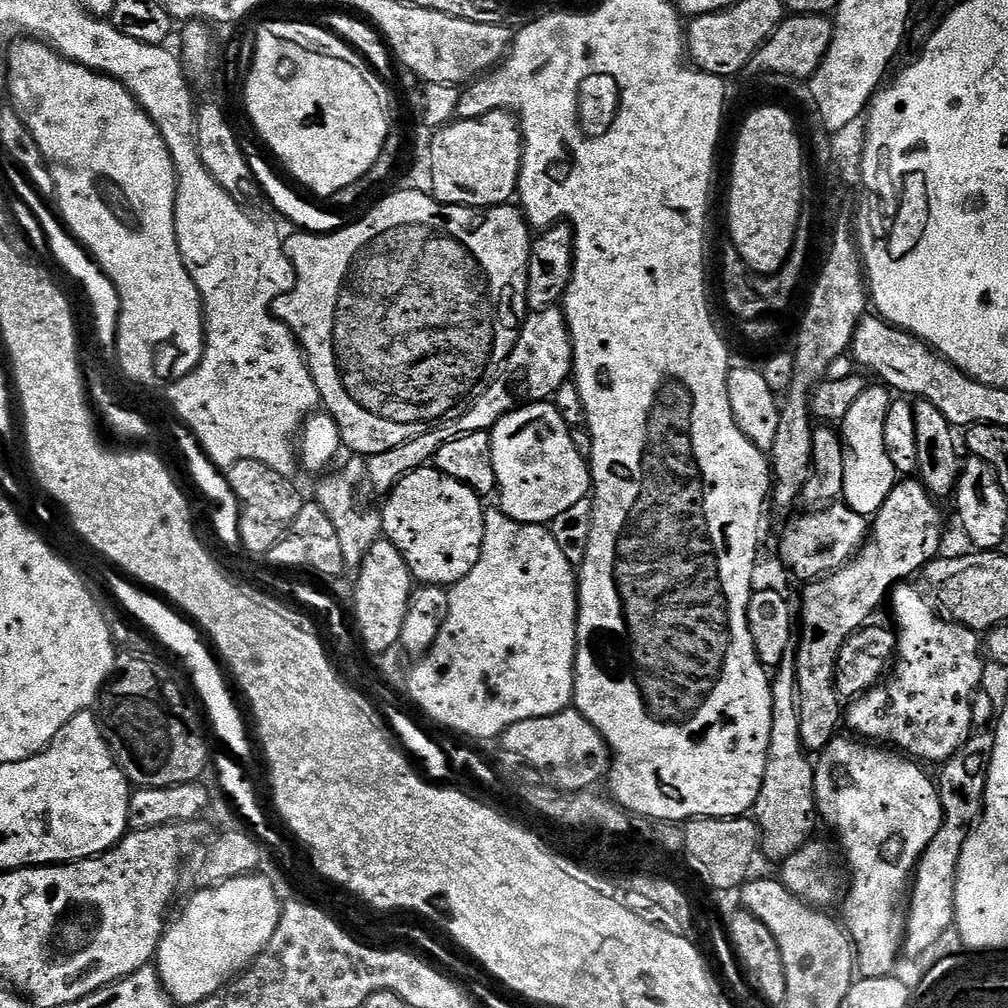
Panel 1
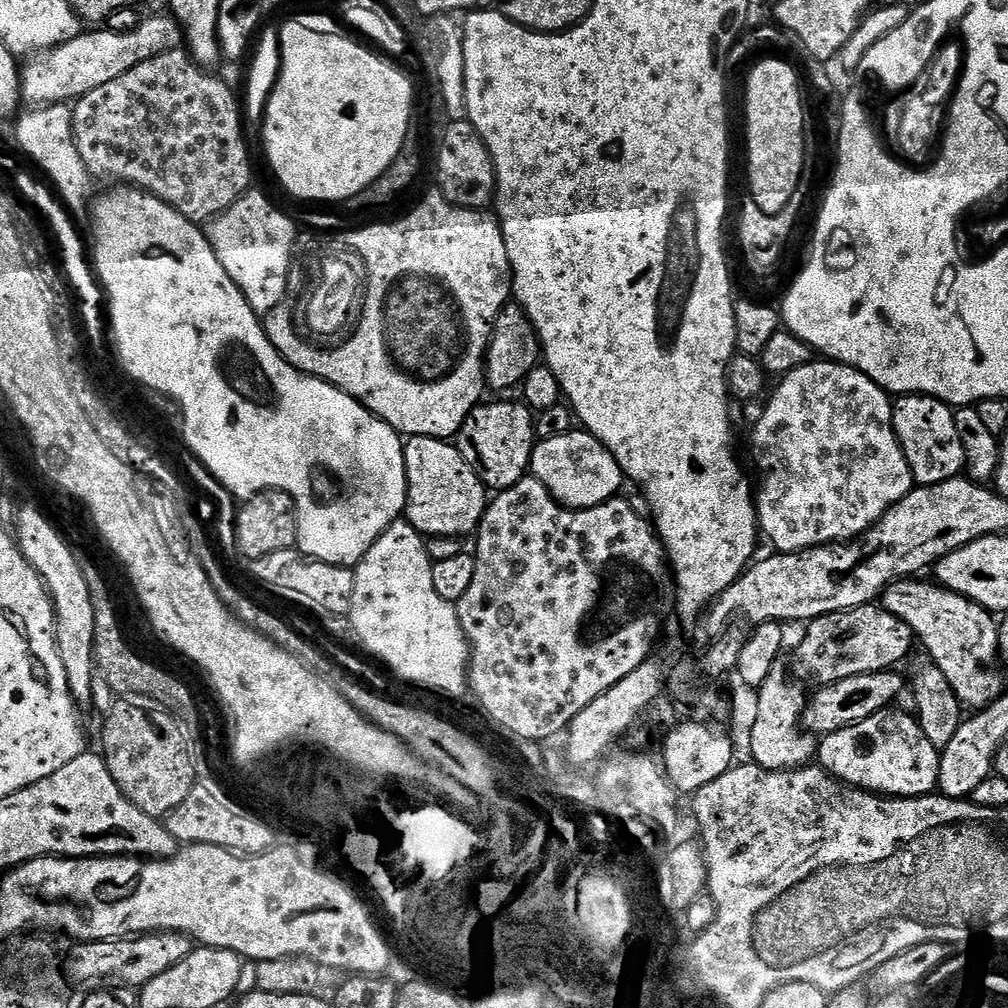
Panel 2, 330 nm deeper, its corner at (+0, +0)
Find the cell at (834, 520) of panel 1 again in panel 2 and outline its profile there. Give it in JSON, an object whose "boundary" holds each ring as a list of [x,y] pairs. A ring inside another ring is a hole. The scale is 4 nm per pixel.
{"boundary":[[[909,578],[906,580],[895,580],[893,584],[890,585],[889,588],[884,589],[884,594],[882,597],[882,606],[887,612],[890,614],[894,614],[897,616],[902,622],[906,622],[906,626],[910,626],[910,630],[912,631],[913,637],[918,638],[918,644],[925,648],[927,659],[932,660],[938,666],[938,670],[942,670],[942,674],[946,674],[946,682],[950,686],[950,690],[952,691],[953,697],[961,705],[964,704],[966,707],[970,708],[969,710],[979,710],[990,706],[993,702],[995,702],[998,697],[1003,695],[1006,691],[1006,685],[1004,685],[1004,676],[1002,673],[996,669],[996,664],[998,665],[998,661],[1001,659],[999,652],[999,630],[997,628],[997,617],[993,615],[993,613],[989,612],[987,608],[983,608],[981,604],[978,602],[974,602],[970,598],[966,598],[962,594],[958,594],[957,592],[951,592],[949,588],[941,588],[939,584],[935,582],[929,582],[927,584],[926,581],[920,580],[924,578]]]}

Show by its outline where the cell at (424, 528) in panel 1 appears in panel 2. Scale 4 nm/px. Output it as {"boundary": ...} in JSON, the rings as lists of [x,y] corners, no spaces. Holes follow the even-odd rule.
{"boundary":[[[429,436],[411,437],[404,445],[404,469],[408,479],[406,519],[417,533],[425,537],[454,536],[475,533],[490,503],[489,489],[466,466],[466,458],[455,443]]]}

